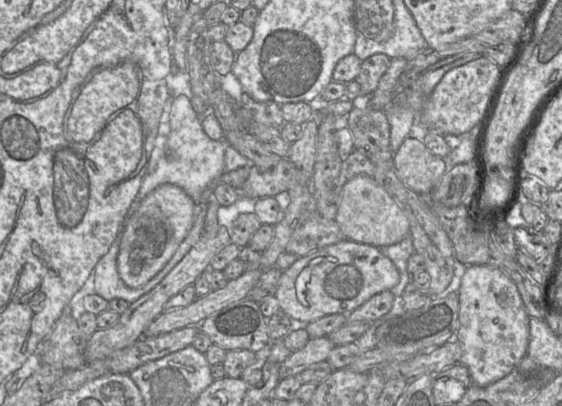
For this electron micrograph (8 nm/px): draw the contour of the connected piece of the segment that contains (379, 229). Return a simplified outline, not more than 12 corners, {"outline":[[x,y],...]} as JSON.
{"outline":[[367,175],[343,186],[335,221],[377,248],[410,235],[404,210]]}

